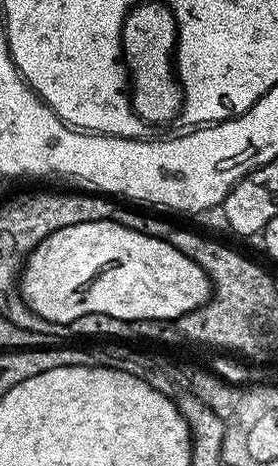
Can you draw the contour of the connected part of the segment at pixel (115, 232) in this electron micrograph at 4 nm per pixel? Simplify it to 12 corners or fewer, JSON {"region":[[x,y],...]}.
{"region":[[67,225],[30,251],[19,294],[68,325],[174,321],[209,275],[160,234]]}

